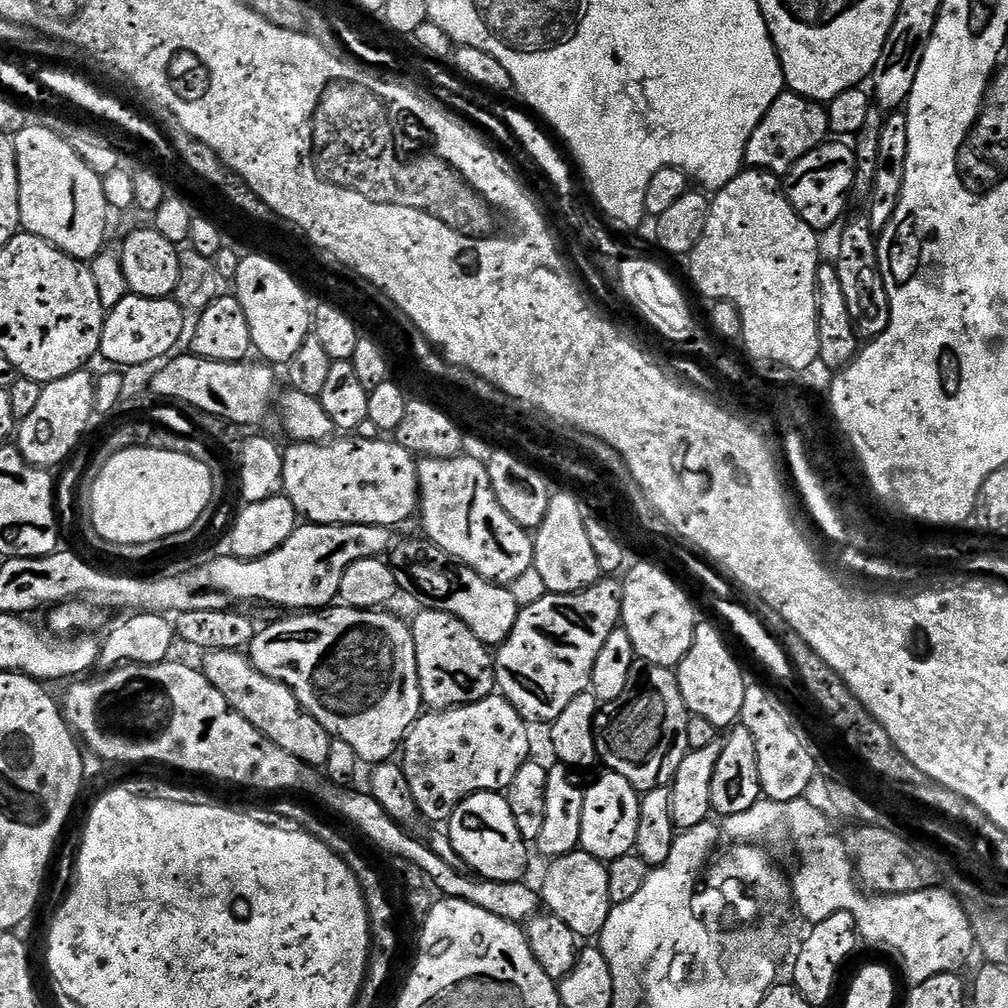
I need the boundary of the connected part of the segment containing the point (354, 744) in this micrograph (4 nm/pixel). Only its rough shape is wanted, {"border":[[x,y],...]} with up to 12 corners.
{"border":[[329,606],[246,655],[368,766],[422,715],[409,621]]}

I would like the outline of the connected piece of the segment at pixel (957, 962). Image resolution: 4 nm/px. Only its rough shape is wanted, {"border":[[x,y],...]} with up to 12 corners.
{"border":[[762,798],[732,842],[796,851],[809,925],[839,912],[904,959],[909,985],[959,973],[976,943],[944,886],[869,894],[829,813]]}

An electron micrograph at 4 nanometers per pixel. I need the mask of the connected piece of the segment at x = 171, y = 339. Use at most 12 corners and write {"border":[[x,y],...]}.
{"border":[[129,294],[104,317],[99,355],[155,365],[185,339],[175,299]]}

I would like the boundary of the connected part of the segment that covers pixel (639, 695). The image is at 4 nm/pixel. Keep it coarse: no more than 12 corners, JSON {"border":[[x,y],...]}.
{"border":[[637,658],[596,755],[641,794],[690,750],[675,671]]}

